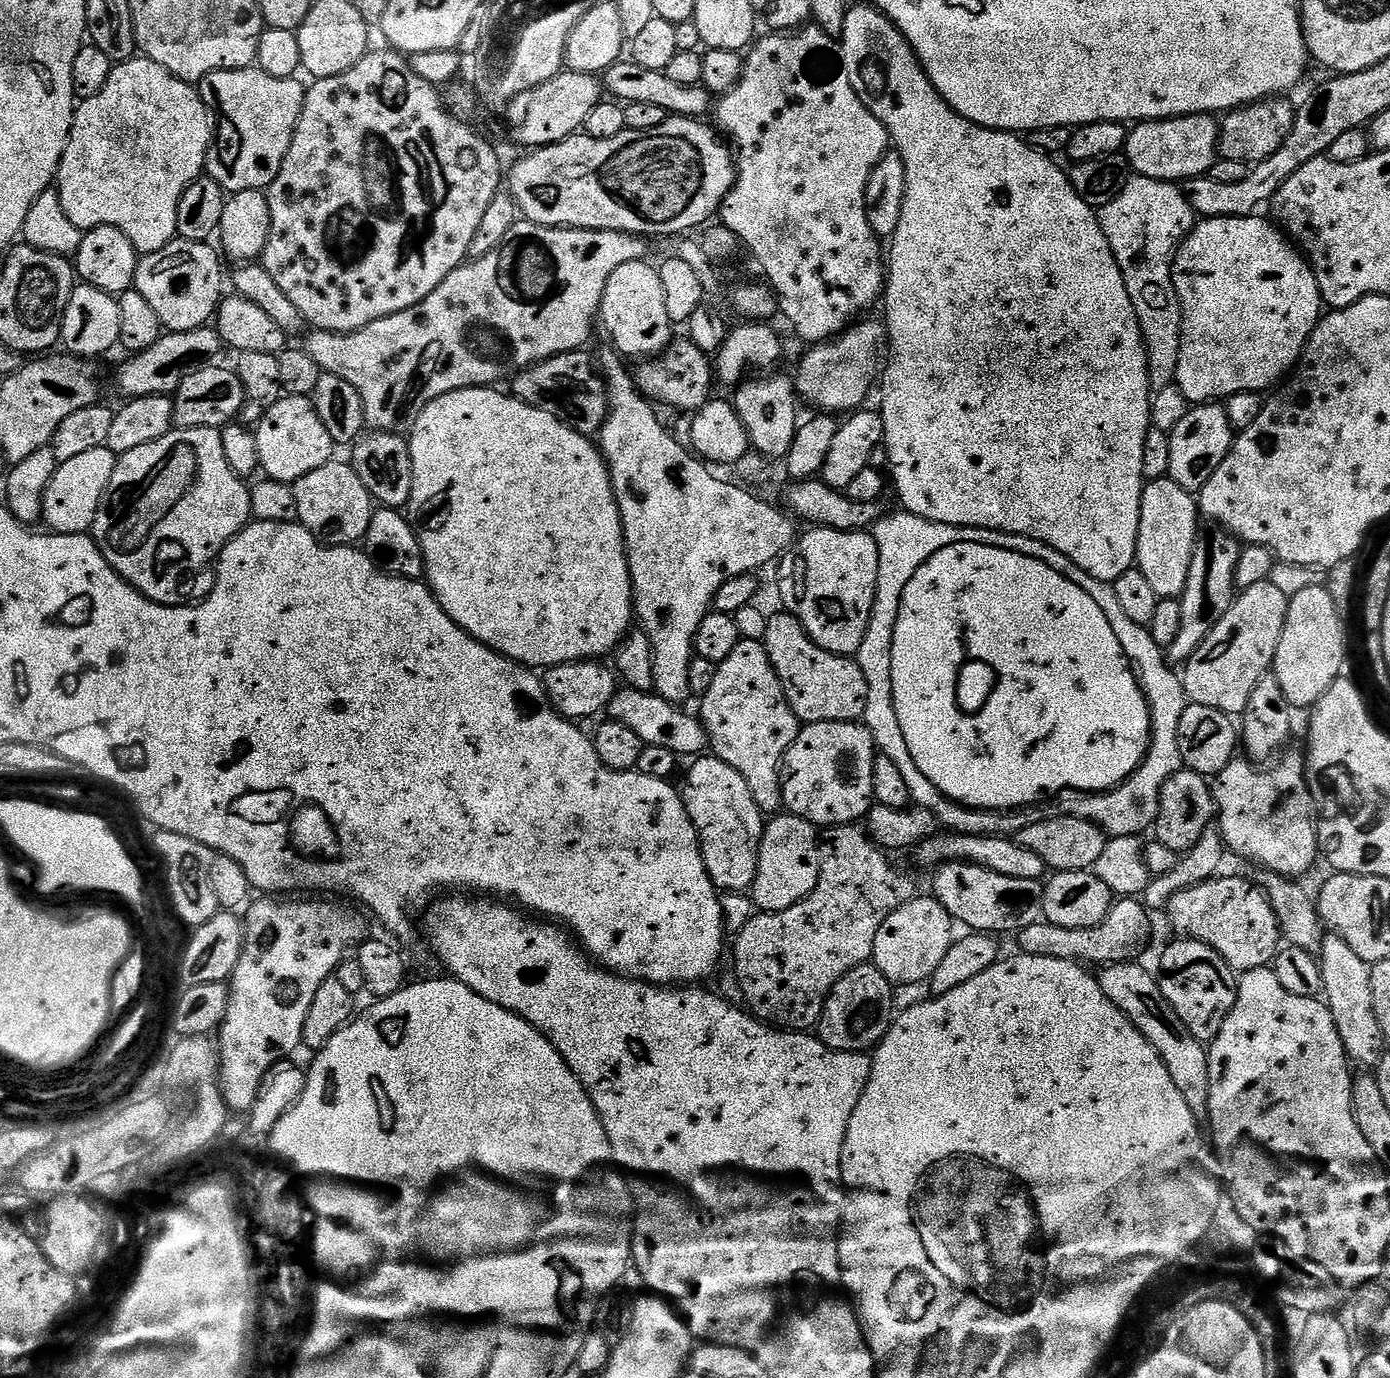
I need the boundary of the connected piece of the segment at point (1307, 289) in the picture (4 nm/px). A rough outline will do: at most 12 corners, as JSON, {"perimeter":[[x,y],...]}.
{"perimeter":[[1263,215],[1201,219],[1172,261],[1175,387],[1263,393],[1322,319]]}

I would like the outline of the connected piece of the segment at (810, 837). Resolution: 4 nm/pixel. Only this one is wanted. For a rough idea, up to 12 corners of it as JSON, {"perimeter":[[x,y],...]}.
{"perimeter":[[815,824],[764,825],[750,889],[761,913],[785,912],[818,886]]}

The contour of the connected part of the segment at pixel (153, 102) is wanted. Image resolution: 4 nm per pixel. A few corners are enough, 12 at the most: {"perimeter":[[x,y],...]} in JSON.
{"perimeter":[[147,58],[72,118],[58,173],[82,230],[177,239],[213,113]]}

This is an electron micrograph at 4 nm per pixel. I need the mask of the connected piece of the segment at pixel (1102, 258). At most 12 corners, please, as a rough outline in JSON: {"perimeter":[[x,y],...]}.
{"perimeter":[[853,3],[906,170],[903,511],[1136,563],[1148,351],[1099,215]]}

